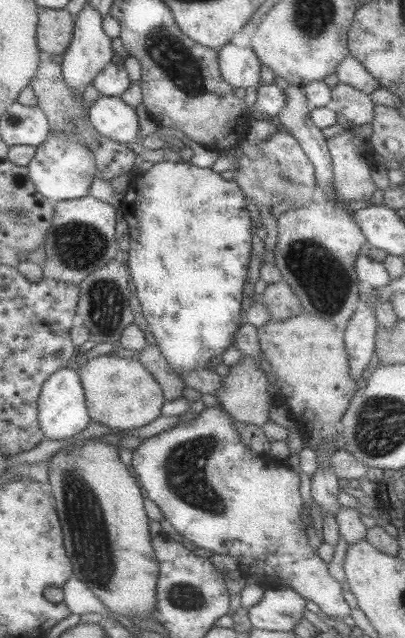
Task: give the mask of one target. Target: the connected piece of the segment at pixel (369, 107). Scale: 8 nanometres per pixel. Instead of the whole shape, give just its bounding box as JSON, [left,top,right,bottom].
[331,83,375,126]

